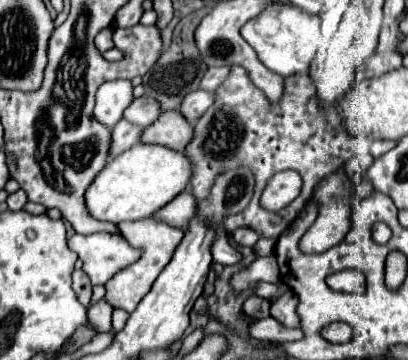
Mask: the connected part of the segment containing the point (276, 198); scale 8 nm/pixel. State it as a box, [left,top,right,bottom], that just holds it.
[260,170,302,212]

